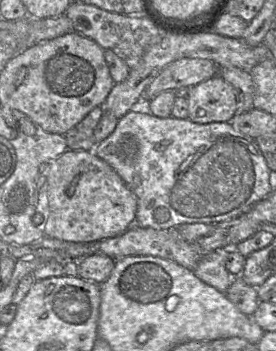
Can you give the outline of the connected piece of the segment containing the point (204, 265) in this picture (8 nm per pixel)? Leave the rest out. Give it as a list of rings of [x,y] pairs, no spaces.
[[[215,250],[204,255],[193,272],[201,281],[223,294],[233,278],[225,267],[224,250]]]

